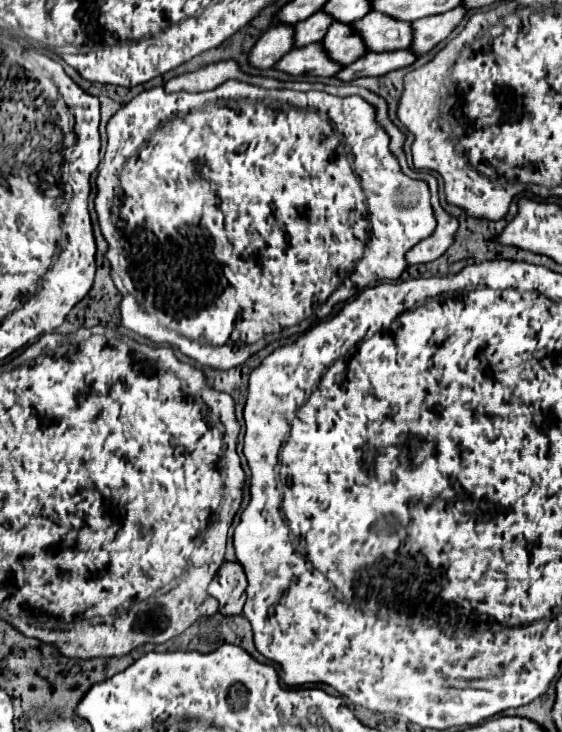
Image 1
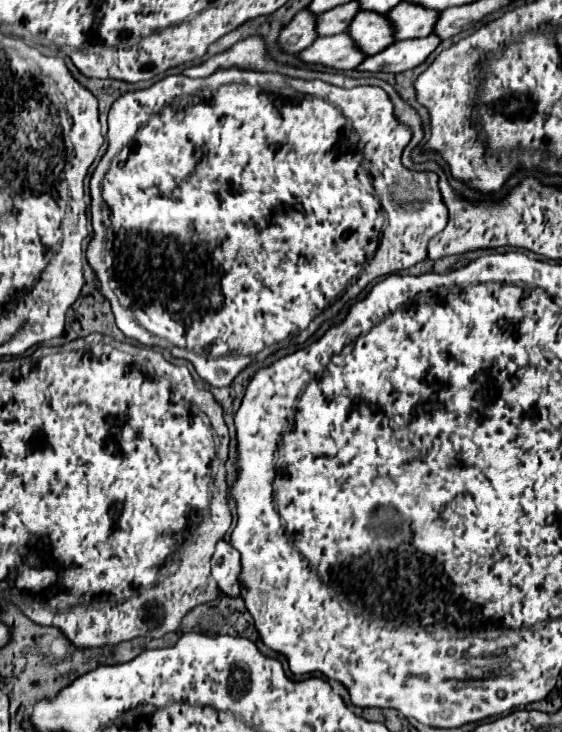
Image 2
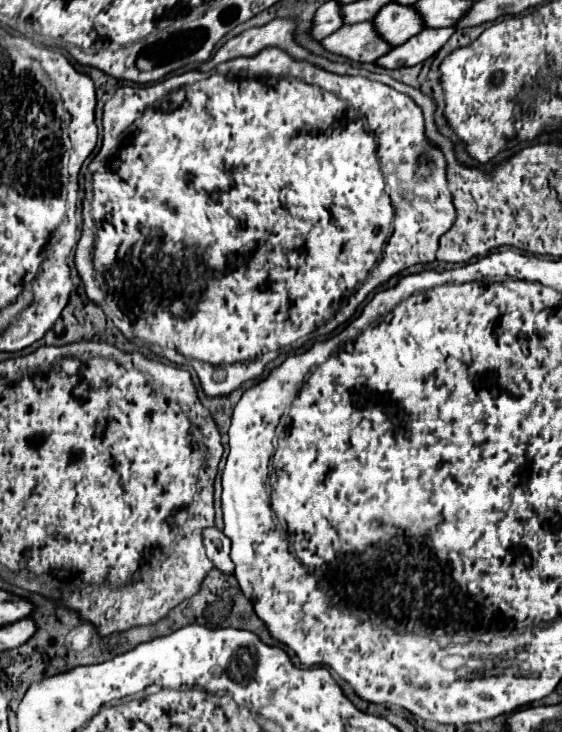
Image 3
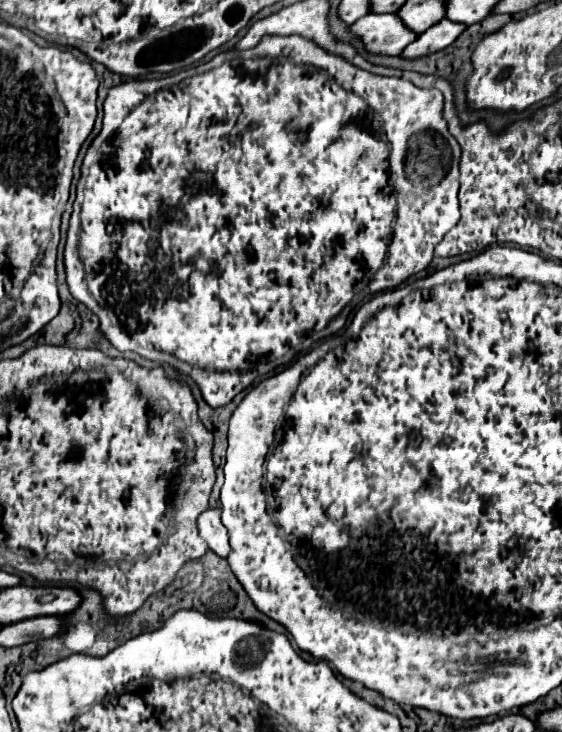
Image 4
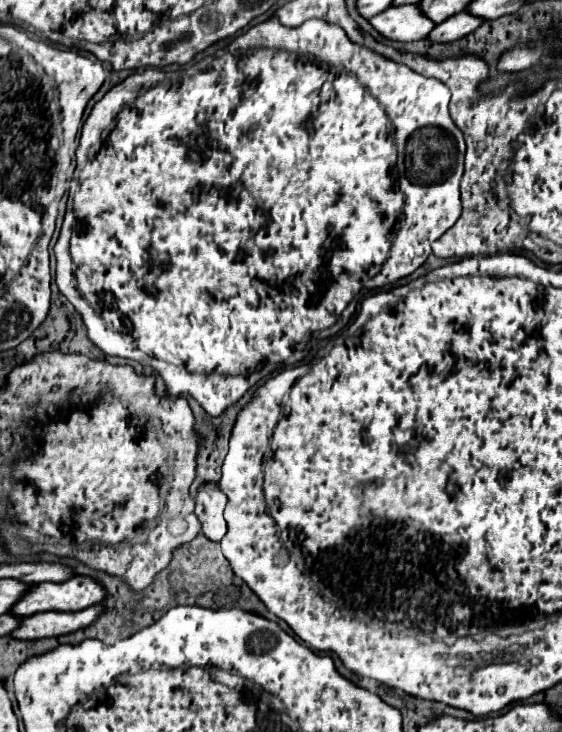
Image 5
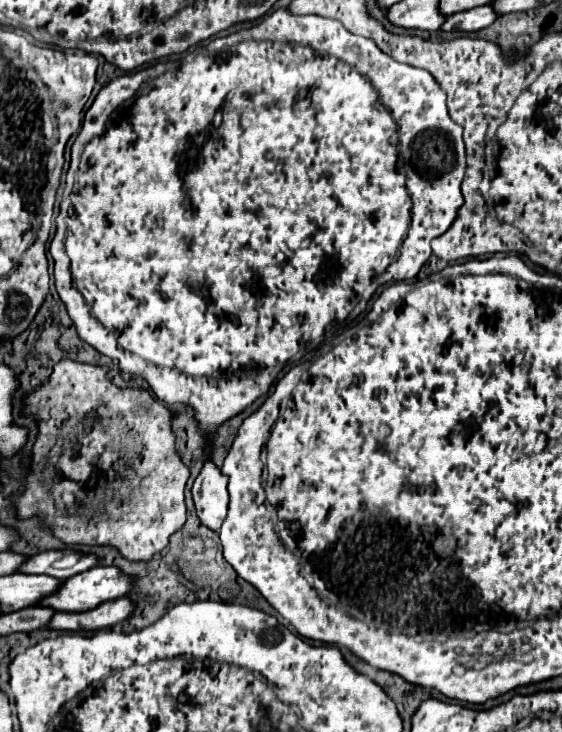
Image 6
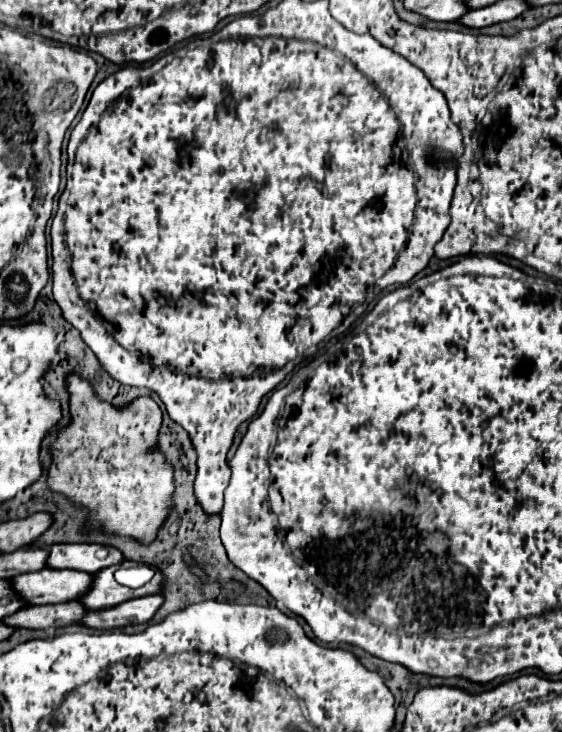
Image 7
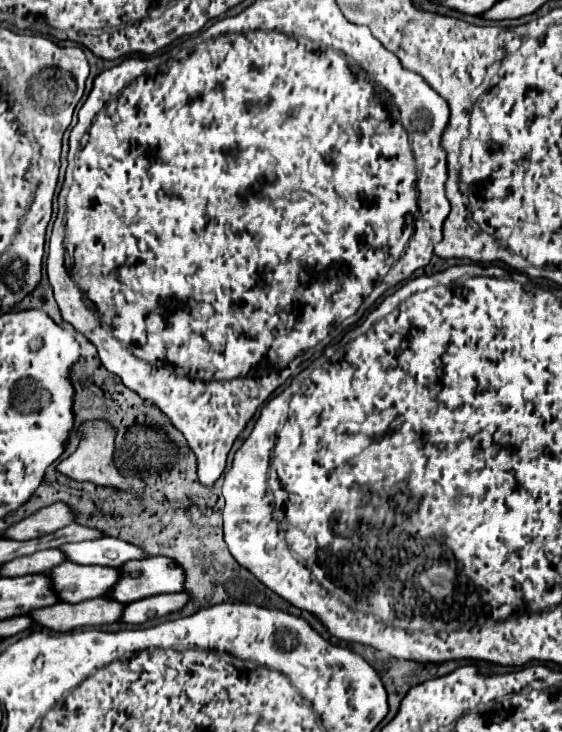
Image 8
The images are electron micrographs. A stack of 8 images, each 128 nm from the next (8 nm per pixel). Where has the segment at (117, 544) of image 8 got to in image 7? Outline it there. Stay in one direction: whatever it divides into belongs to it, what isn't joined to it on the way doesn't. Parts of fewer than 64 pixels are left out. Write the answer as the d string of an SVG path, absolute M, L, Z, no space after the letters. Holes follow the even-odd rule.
M52 544L48 548L50 568L70 568L70 570L82 570L96 574L108 566L120 564L124 560L124 554L118 552L118 548L100 544Z

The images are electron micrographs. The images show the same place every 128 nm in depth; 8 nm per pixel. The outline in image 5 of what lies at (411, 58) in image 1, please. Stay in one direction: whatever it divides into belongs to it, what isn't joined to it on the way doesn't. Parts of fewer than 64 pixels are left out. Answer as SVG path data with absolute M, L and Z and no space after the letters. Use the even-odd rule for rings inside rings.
M460 12L456 16L450 16L448 20L436 24L428 38L434 42L454 42L454 40L464 38L466 34L474 32L482 22L484 20L480 20L480 16L472 16L470 12Z

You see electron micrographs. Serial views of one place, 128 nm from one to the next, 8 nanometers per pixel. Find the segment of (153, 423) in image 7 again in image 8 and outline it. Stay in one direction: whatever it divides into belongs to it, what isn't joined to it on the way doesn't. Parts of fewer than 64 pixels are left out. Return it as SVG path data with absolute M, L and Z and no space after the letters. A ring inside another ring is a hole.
M98 420L98 424L84 424L80 428L84 432L84 438L80 442L80 446L76 448L76 452L72 456L68 456L66 460L62 460L58 464L58 470L62 474L68 474L76 480L92 480L96 484L102 484L102 486L116 486L116 488L132 488L136 492L142 490L144 482L138 480L138 478L122 478L116 470L116 466L112 464L112 452L114 452L114 428L102 420Z

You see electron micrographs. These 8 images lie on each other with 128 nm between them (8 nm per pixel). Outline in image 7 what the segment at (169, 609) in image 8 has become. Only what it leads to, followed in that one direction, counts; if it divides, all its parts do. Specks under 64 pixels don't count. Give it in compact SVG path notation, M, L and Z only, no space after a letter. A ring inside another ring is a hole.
M162 594L134 598L108 610L96 610L84 616L80 624L98 628L98 630L112 630L112 628L124 628L128 624L142 624L142 622L148 622L158 612L160 604L164 604Z

